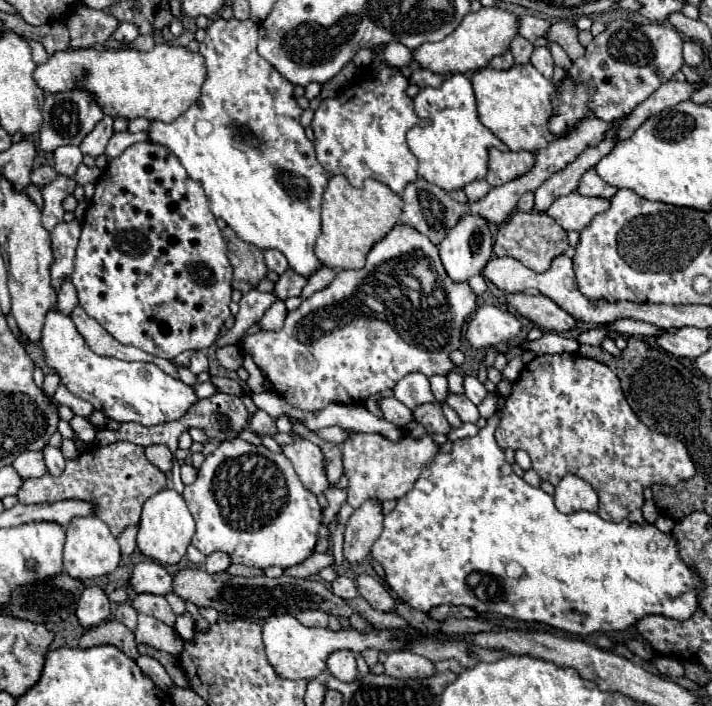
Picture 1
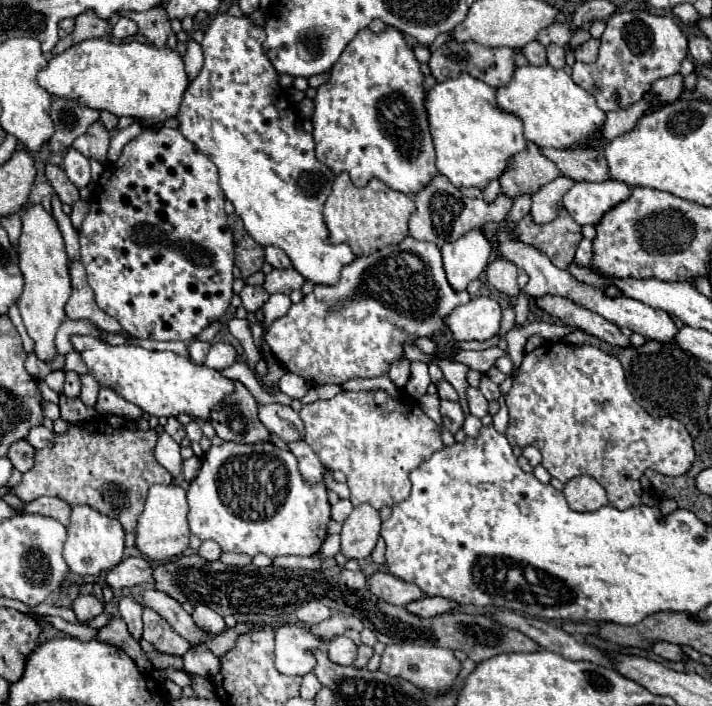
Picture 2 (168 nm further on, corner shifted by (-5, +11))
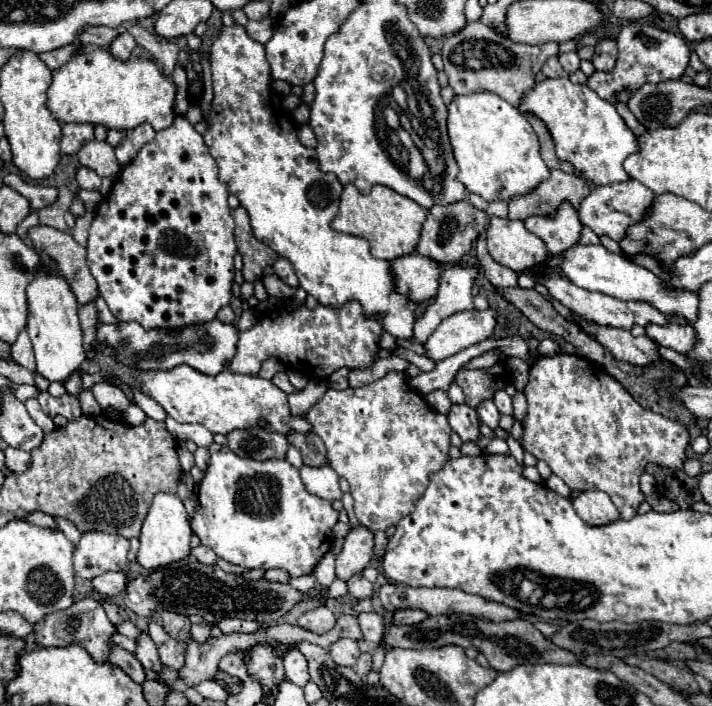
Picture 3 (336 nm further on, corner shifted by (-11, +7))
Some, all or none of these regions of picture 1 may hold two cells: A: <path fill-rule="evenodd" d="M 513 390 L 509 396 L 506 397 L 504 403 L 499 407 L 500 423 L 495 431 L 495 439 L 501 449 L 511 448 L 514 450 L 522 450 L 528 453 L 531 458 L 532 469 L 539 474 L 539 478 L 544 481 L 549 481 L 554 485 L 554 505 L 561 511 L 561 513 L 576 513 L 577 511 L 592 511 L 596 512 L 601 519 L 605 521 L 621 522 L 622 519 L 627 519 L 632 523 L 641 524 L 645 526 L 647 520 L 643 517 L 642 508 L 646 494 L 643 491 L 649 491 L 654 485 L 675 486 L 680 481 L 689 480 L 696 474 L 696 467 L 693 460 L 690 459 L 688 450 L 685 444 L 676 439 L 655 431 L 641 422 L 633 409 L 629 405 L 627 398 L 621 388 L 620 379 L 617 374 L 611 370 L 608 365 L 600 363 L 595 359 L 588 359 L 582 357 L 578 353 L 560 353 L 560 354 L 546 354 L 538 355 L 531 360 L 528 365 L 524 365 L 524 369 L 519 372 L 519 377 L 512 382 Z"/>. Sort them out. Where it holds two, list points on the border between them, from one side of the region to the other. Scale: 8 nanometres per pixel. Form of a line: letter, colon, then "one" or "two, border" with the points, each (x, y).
A: two, border (556, 486), (568, 472), (580, 476), (596, 492), (598, 498), (597, 511)

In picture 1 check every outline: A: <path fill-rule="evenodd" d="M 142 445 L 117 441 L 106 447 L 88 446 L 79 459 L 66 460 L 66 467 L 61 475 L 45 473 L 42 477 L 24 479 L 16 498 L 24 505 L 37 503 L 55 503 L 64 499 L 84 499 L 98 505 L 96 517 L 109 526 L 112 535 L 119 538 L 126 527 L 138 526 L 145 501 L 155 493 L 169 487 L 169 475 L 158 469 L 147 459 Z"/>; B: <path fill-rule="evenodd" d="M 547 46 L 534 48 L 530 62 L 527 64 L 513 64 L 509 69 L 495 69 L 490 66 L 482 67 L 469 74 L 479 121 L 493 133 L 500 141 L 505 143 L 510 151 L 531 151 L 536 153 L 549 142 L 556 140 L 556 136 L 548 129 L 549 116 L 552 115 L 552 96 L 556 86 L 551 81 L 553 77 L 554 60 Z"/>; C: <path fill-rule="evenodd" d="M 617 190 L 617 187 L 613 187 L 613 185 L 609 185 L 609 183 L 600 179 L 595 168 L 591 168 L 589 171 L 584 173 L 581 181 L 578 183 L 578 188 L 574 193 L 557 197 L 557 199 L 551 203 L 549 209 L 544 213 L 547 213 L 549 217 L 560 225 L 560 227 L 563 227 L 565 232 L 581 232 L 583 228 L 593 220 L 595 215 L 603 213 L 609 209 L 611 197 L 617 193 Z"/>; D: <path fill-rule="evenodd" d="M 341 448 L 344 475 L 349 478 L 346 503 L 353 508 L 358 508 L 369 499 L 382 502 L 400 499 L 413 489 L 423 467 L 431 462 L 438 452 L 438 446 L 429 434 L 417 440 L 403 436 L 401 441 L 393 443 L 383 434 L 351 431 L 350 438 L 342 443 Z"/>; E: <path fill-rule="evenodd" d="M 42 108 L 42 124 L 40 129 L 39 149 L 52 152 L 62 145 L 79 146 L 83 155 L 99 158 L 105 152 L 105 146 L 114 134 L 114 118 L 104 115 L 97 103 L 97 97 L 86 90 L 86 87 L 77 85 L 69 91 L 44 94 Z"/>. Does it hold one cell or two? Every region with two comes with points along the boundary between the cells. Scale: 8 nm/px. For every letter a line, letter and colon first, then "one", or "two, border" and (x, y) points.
A: one
B: two, border (530, 61), (546, 78), (550, 79)
C: two, border (576, 191), (587, 196), (599, 196), (609, 200)
D: one
E: two, border (104, 115), (82, 139), (79, 145)

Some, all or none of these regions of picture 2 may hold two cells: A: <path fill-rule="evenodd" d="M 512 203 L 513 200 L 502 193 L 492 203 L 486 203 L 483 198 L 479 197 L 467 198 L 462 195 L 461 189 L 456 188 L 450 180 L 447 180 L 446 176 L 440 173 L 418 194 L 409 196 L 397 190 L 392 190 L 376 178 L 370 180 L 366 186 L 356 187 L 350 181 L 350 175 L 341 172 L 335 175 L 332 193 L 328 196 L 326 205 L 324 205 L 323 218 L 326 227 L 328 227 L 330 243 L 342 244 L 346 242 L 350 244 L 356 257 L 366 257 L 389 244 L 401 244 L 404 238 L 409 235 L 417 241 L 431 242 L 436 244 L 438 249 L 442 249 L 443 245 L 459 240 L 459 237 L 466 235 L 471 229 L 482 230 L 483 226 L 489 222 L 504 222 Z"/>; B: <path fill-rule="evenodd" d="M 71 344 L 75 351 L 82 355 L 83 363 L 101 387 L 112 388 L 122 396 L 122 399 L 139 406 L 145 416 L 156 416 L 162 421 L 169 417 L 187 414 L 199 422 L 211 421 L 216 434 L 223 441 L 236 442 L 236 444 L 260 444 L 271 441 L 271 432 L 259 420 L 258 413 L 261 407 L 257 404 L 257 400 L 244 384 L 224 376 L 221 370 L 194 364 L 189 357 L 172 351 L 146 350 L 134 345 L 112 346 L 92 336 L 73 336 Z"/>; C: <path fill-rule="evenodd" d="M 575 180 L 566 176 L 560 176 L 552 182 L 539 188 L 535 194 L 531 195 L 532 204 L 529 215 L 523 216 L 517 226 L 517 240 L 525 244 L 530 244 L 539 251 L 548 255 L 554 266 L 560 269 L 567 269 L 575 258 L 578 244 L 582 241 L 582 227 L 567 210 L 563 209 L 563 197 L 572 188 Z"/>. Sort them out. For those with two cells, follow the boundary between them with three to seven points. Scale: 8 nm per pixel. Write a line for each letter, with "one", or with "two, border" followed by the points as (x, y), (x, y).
A: two, border (413, 196), (412, 200), (415, 207), (407, 222), (409, 234)
B: two, border (236, 382), (234, 390), (222, 401), (221, 407), (210, 416), (211, 420)
C: two, border (562, 209), (555, 218), (541, 224), (537, 223), (529, 214)

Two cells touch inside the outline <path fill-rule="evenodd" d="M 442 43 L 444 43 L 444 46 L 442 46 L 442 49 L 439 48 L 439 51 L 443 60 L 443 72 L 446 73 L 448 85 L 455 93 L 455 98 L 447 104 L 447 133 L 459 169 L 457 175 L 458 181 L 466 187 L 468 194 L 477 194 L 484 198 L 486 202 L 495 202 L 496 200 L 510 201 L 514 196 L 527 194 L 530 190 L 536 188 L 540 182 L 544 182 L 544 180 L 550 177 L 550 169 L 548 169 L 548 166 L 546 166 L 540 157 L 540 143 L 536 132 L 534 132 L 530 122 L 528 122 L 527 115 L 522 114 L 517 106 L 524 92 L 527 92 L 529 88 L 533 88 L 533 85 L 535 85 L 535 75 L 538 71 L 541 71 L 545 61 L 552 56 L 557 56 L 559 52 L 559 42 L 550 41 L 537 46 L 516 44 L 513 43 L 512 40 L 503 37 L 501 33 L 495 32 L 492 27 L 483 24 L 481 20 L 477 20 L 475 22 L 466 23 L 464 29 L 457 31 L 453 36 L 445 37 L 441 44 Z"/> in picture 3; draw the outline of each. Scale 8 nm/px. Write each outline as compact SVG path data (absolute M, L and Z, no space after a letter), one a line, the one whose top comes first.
M481 20L466 23L464 29L457 31L456 34L453 34L453 36L445 37L444 40L442 40L441 44L442 43L444 43L444 46L442 46L442 49L439 48L439 51L443 60L443 72L446 73L448 85L452 88L452 91L455 93L455 95L466 95L468 93L477 91L493 92L495 94L498 94L498 96L501 96L501 98L504 98L504 100L506 100L509 104L512 104L512 106L518 106L524 92L527 92L529 88L533 88L533 85L535 85L535 75L538 71L541 71L543 64L545 64L545 61L547 61L548 58L552 56L557 56L559 52L559 42L550 41L545 44L539 44L537 46L531 46L528 44L516 44L513 43L512 40L503 37L501 33L495 32L492 27L483 24Z
M477 91L455 95L447 104L447 133L459 169L458 181L468 194L477 194L486 202L510 201L550 177L550 169L540 157L540 143L527 115L498 94Z

